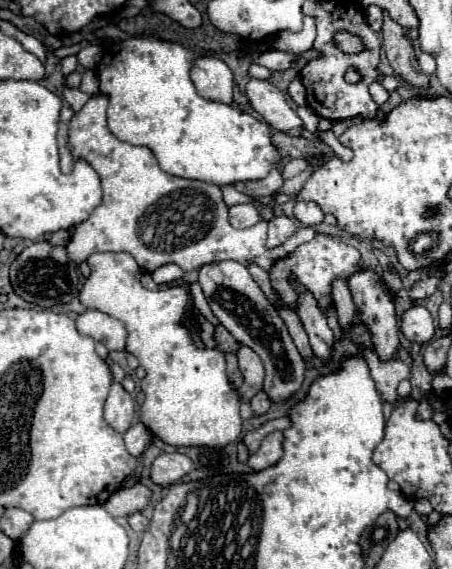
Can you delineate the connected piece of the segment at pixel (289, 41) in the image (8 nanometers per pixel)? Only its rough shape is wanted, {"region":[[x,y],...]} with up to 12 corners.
{"region":[[304,16],[300,32],[280,32],[270,50],[298,54],[312,48],[316,22]]}

